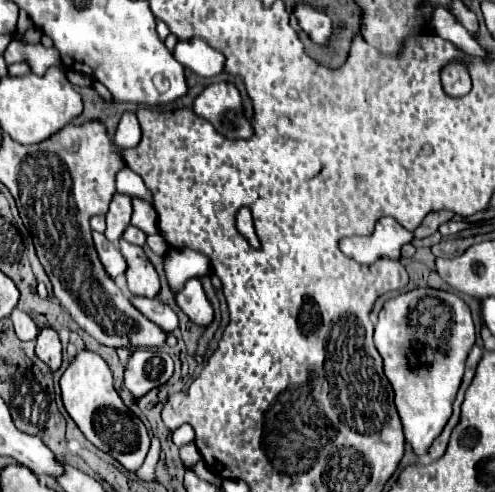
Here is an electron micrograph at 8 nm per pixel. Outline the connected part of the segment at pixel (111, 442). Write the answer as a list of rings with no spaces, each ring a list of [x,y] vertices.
[[[81,350],[69,362],[61,376],[61,396],[67,414],[79,426],[83,436],[99,450],[111,454],[127,470],[137,472],[143,466],[150,446],[150,436],[143,422],[123,404],[113,388],[113,376],[107,362],[91,350]]]

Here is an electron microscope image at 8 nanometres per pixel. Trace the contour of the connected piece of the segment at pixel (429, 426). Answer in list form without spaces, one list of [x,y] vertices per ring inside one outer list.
[[[431,288],[411,290],[383,304],[373,338],[383,358],[385,376],[395,392],[395,406],[403,422],[405,440],[417,456],[423,456],[451,416],[465,358],[475,344],[471,310],[455,294]]]

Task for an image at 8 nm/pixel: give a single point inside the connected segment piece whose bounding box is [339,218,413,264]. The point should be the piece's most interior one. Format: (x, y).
(388, 237)

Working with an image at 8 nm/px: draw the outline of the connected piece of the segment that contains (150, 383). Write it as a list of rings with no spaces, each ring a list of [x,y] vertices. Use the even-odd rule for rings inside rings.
[[[157,348],[135,350],[125,366],[125,386],[135,398],[141,398],[149,390],[165,384],[171,374],[173,360],[167,352]]]

